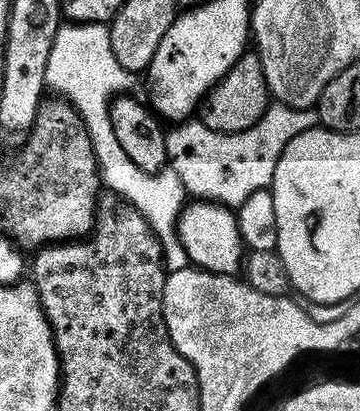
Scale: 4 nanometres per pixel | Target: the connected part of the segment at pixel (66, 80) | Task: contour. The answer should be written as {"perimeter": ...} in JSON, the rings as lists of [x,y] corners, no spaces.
{"perimeter":[[[98,22],[60,25],[45,68],[46,89],[55,90],[51,92],[70,102],[82,116],[95,159],[99,162],[102,185],[145,216],[163,249],[164,267],[168,271],[184,270],[189,263],[183,242],[179,239],[179,219],[189,195],[181,184],[181,176],[170,169],[157,174],[141,172],[141,168],[125,156],[121,144],[117,144],[117,136],[113,136],[113,124],[109,120],[111,99],[132,89],[131,78],[132,71],[123,68],[117,62],[117,56],[113,56],[111,31],[106,25]]]}

